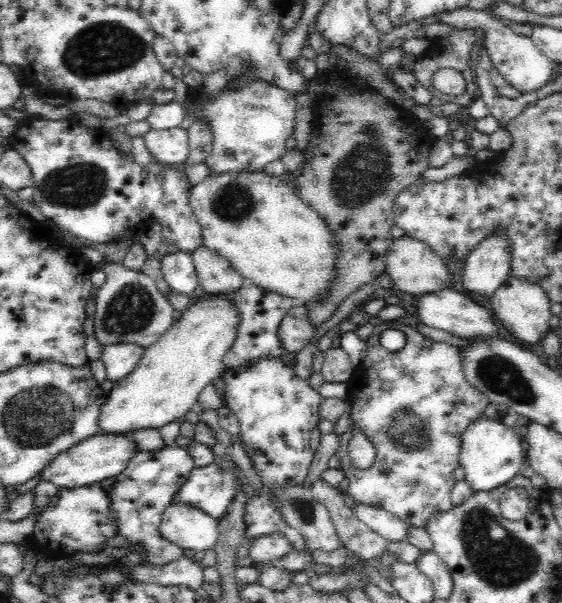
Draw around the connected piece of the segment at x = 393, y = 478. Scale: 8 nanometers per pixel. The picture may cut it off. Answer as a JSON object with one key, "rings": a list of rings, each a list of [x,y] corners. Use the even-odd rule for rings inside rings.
{"rings":[[[396,320],[380,321],[380,326],[374,327],[366,344],[368,348],[364,360],[361,360],[351,379],[346,382],[345,400],[348,402],[351,428],[338,436],[339,442],[334,455],[338,457],[340,469],[348,478],[348,494],[358,504],[383,508],[398,516],[400,520],[422,528],[434,514],[452,508],[450,493],[456,482],[452,472],[460,466],[459,452],[463,432],[479,416],[484,415],[491,402],[483,392],[472,387],[464,378],[462,352],[458,352],[456,346],[430,342],[430,339],[422,338],[420,332]],[[389,329],[402,331],[405,335],[405,345],[394,352],[386,350],[379,341],[380,334]],[[354,431],[360,431],[376,449],[376,462],[372,468],[360,470],[350,463],[348,444]]]}

